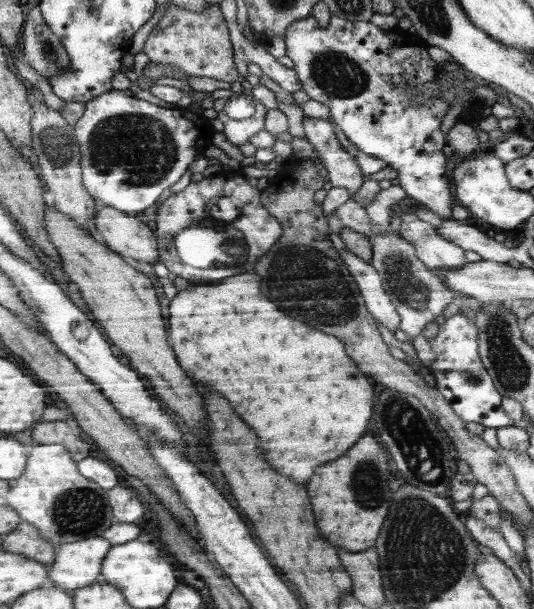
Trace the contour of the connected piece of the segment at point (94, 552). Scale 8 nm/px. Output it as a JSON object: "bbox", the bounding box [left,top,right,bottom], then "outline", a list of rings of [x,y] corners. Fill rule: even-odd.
{"bbox":[48,536,112,590],"outline":[[[103,536],[56,545],[56,560],[48,567],[55,586],[75,590],[103,582],[103,564],[112,546]]]}

